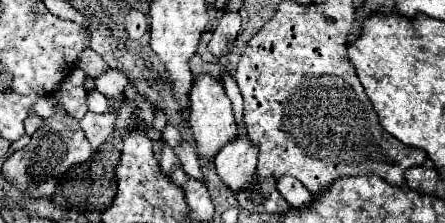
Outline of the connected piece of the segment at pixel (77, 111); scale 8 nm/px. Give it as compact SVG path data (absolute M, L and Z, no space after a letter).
M63 81L59 85L59 89L55 89L53 93L67 109L67 113L75 119L83 119L85 113L89 111L87 109L87 103L85 103L85 97L87 97L87 91L83 87L73 87L69 81Z

